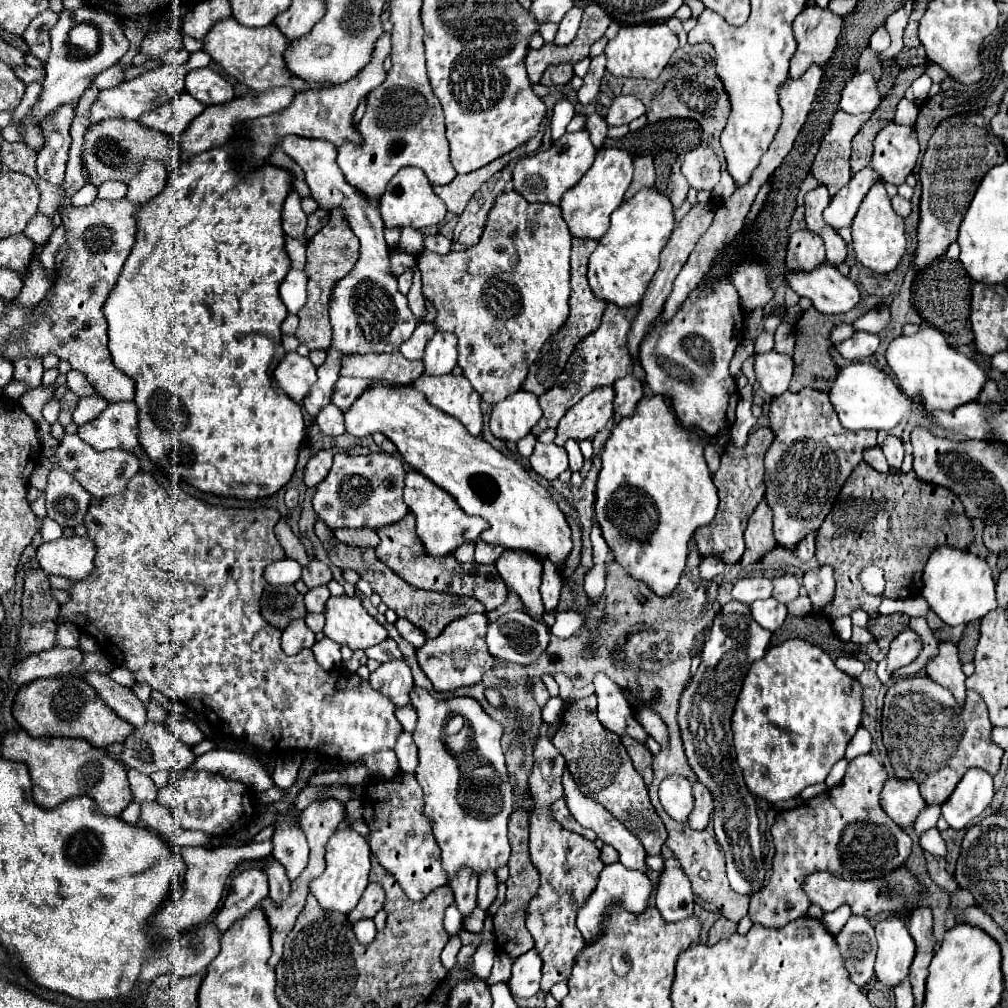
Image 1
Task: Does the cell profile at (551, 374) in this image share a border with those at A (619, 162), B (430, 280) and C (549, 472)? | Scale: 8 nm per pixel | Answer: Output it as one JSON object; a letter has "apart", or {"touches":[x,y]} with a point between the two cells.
{"A":{"touches":[585,238]},"B":{"touches":[567,317]},"C":"apart"}

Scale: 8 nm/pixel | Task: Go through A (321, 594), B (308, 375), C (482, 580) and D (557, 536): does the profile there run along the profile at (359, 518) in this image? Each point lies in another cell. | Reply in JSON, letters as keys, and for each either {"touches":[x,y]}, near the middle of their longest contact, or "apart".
{"A":"apart","B":"apart","C":{"touches":[392,522]},"D":{"touches":[402,460]}}

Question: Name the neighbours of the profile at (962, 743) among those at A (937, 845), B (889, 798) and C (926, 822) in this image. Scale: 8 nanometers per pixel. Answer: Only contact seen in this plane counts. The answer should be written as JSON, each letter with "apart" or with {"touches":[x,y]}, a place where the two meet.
{"A":"apart","B":{"touches":[916,783]},"C":{"touches":[934,804]}}

